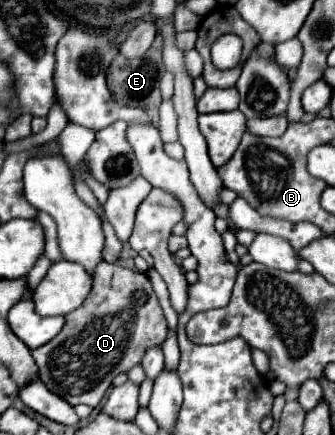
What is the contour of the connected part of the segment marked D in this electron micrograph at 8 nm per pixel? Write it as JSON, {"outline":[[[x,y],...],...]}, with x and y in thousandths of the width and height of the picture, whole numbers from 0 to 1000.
{"outline":[[[299,602],[281,630],[281,657],[239,708],[209,717],[173,777],[96,809],[113,832],[131,887],[203,929],[293,933],[316,892],[358,855],[418,837],[442,795],[478,795],[496,777],[496,736],[430,625],[382,621],[352,607]]]}

